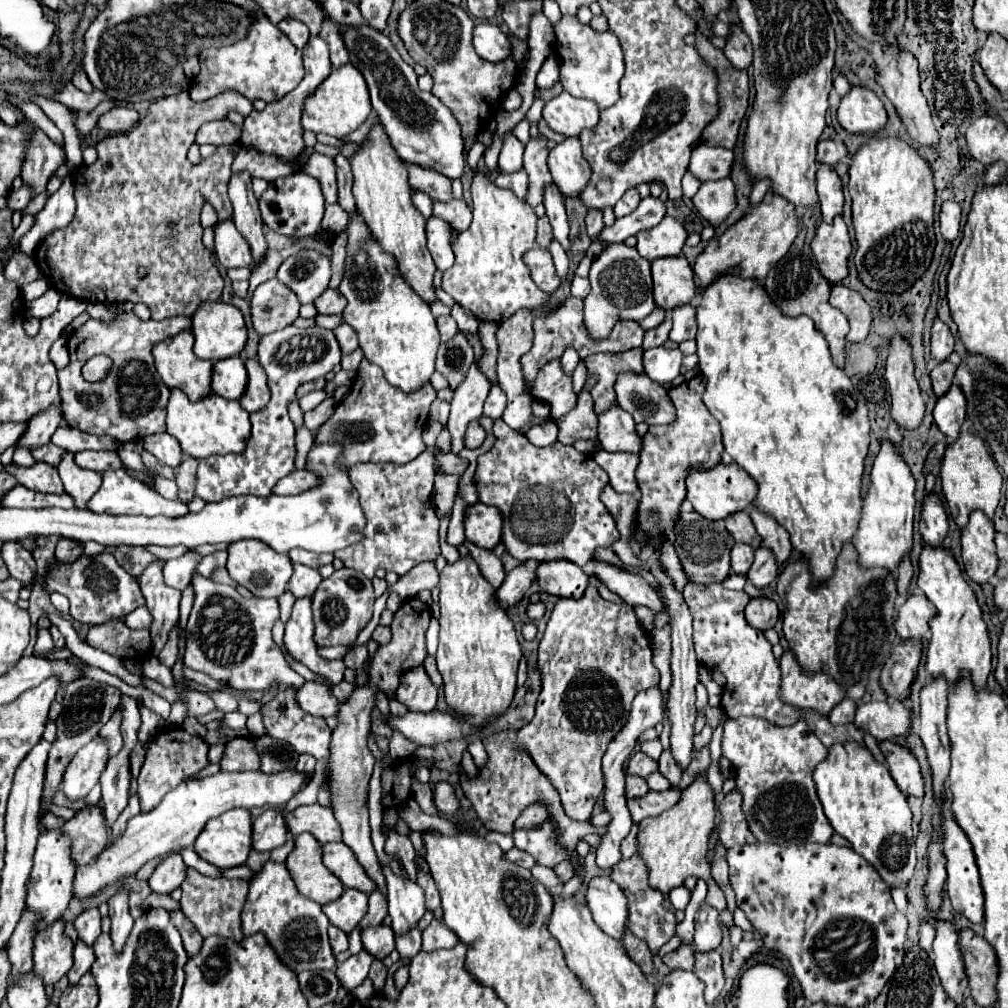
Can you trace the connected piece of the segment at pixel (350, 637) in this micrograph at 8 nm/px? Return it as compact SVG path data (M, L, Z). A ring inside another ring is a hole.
M340 569L334 571L328 579L322 579L318 589L312 595L312 611L314 611L314 641L320 647L330 645L354 645L358 633L366 627L366 623L372 619L372 605L374 605L374 589L370 579L366 579L362 573L354 569Z

